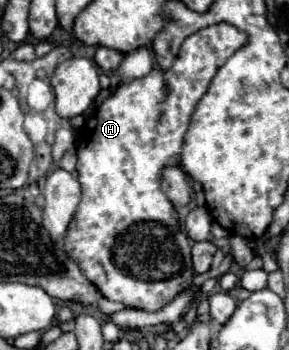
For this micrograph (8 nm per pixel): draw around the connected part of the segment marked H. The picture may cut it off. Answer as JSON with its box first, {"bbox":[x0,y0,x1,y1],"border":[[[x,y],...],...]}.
{"bbox":[64,22,248,312],"border":[[[226,22],[194,32],[184,40],[174,66],[168,72],[154,68],[144,78],[120,84],[78,130],[76,170],[80,174],[78,182],[82,188],[82,200],[68,226],[64,248],[78,260],[84,276],[108,300],[118,300],[146,312],[156,312],[172,302],[180,290],[190,286],[194,278],[190,242],[180,230],[178,214],[172,202],[160,188],[162,170],[168,166],[180,166],[184,134],[190,126],[196,104],[206,94],[220,66],[246,42],[248,34]]]}

